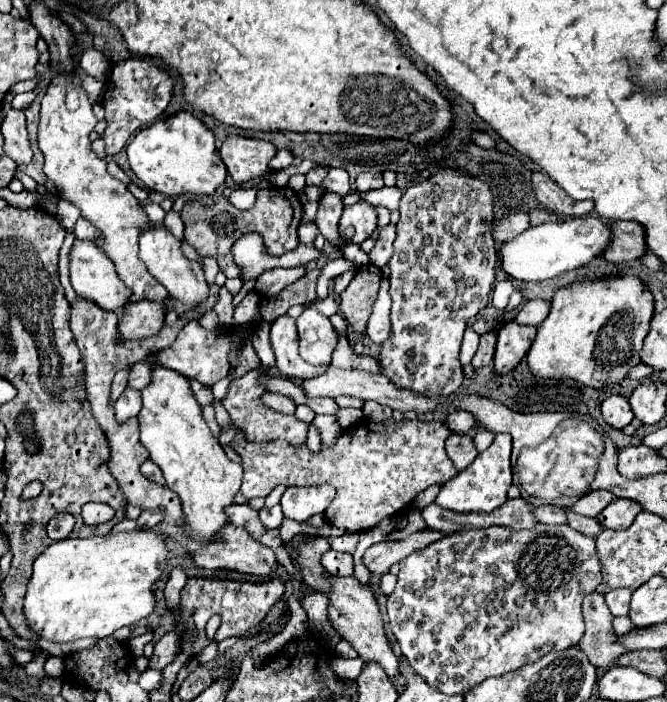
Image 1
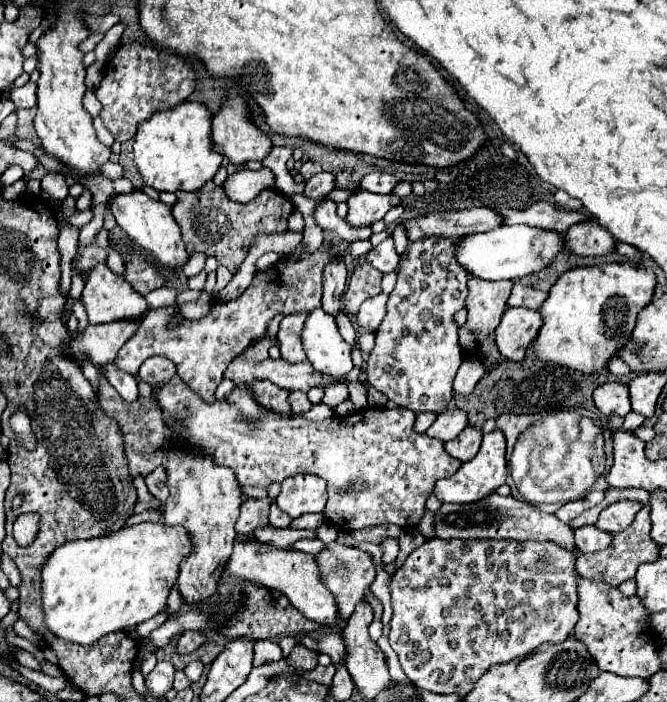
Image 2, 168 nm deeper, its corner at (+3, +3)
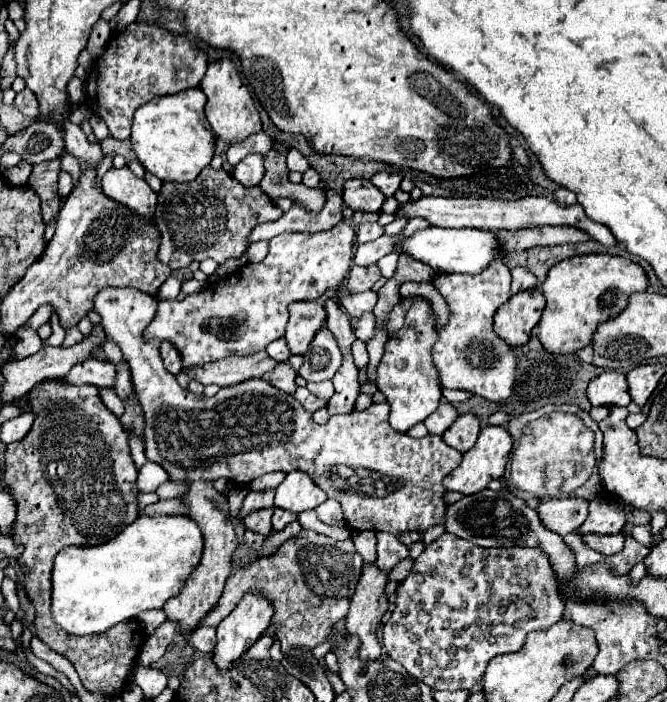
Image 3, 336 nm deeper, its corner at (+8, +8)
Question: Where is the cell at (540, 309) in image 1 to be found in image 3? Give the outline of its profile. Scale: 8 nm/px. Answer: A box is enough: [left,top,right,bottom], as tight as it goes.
[510,267,538,295]

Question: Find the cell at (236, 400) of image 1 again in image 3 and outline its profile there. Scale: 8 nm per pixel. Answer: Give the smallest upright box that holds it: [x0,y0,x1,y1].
[264,363,296,395]

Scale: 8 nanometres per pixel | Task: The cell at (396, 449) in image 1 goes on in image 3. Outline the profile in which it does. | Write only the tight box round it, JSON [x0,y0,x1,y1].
[94,287,462,535]

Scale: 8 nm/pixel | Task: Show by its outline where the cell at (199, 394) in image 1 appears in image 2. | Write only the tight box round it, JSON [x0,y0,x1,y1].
[139,356,175,386]

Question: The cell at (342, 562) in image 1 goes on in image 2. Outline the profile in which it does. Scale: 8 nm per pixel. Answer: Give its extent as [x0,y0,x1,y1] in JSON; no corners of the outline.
[293,538,323,556]

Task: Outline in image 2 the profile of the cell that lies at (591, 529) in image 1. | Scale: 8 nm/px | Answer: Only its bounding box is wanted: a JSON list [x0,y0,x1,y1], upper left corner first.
[575,526,613,552]

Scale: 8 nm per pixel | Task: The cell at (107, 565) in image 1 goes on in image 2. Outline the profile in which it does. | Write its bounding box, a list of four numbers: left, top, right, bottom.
[43,522,193,644]

